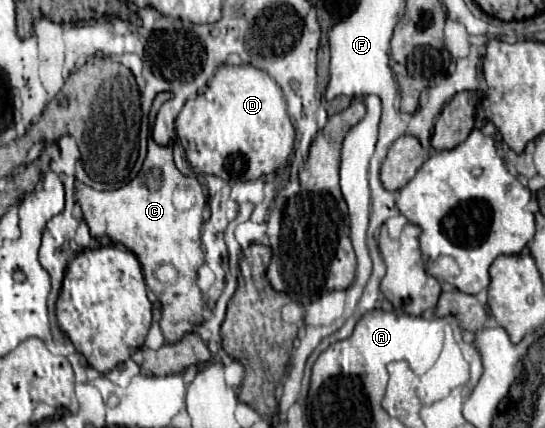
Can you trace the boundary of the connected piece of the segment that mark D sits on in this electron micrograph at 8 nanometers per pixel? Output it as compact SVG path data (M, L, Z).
M220 65L208 89L182 107L176 117L176 135L194 169L224 181L252 181L274 173L288 161L296 129L288 117L282 89L266 71L252 65Z

